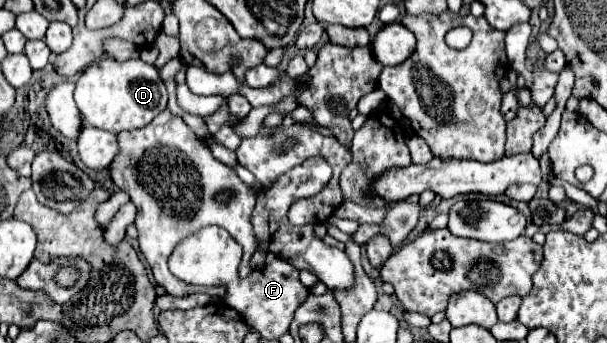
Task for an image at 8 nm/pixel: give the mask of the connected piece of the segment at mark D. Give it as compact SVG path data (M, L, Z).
M103 57L99 63L89 65L77 77L75 103L85 123L93 127L111 133L135 131L151 123L167 107L167 89L153 65L147 65L141 59L129 59L119 63L111 57Z

